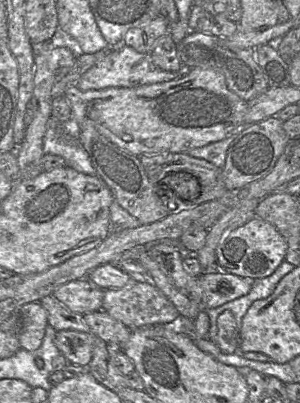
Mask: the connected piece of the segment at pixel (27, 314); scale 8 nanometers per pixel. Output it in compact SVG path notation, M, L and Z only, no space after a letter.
M33 302L23 305L17 314L20 319L20 347L27 351L36 350L48 325L47 312L40 302Z

